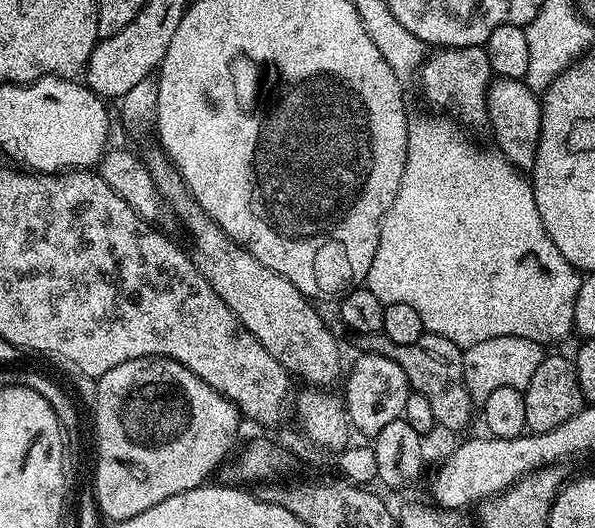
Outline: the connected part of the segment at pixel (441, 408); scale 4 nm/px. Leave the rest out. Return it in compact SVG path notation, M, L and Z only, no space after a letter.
M382 331L360 334L356 340L362 353L374 352L383 358L391 358L391 362L399 362L403 374L407 374L410 389L427 398L442 429L461 428L468 422L471 399L464 380L463 349L455 342L442 336L426 334L411 346L399 346L391 342L391 338L387 338Z

